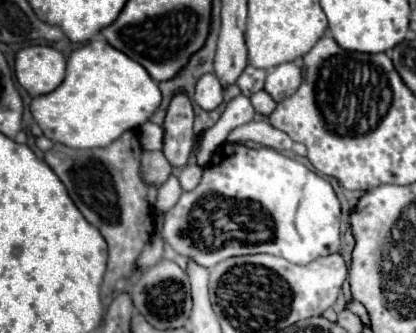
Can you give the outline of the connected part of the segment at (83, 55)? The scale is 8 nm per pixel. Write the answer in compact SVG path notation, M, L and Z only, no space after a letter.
M98 37L70 55L66 79L62 81L62 85L48 95L32 99L30 111L48 139L74 149L94 149L94 147L108 147L124 131L138 131L140 125L144 125L156 113L160 103L162 103L162 93L158 89L158 83L150 77L150 73L140 63L132 61L126 53L112 49L112 45L104 41L104 37Z

